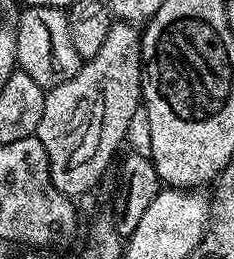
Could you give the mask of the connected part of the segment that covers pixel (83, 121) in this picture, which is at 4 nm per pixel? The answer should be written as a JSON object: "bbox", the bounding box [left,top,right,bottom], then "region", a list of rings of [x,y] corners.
{"bbox":[37,20,143,199],"region":[[[115,20],[111,24],[108,31],[108,39],[104,39],[104,47],[100,47],[100,51],[94,57],[83,60],[78,66],[76,75],[72,75],[72,79],[68,79],[68,83],[60,83],[56,87],[48,90],[44,99],[44,115],[40,119],[40,127],[37,131],[37,137],[40,143],[44,143],[44,151],[48,151],[48,159],[50,160],[50,182],[56,186],[64,196],[77,199],[90,190],[97,190],[98,180],[106,173],[106,168],[110,165],[110,160],[114,157],[114,152],[126,141],[126,132],[128,131],[128,123],[132,123],[132,115],[136,115],[136,111],[143,104],[142,100],[142,33],[137,24]]]}

